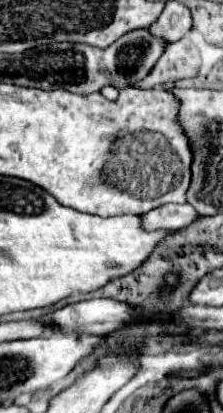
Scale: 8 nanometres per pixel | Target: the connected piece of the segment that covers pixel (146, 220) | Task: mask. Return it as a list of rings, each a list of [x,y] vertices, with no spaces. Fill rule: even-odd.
[[[165,204],[141,214],[145,230],[179,230],[189,226],[199,214],[189,204]]]

